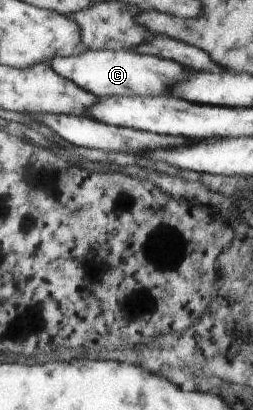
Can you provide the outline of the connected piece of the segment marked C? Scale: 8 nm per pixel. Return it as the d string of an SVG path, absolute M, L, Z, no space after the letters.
M88 50L75 56L56 55L48 65L61 77L80 86L98 98L103 96L170 96L167 90L174 82L189 76L179 62L132 50Z

